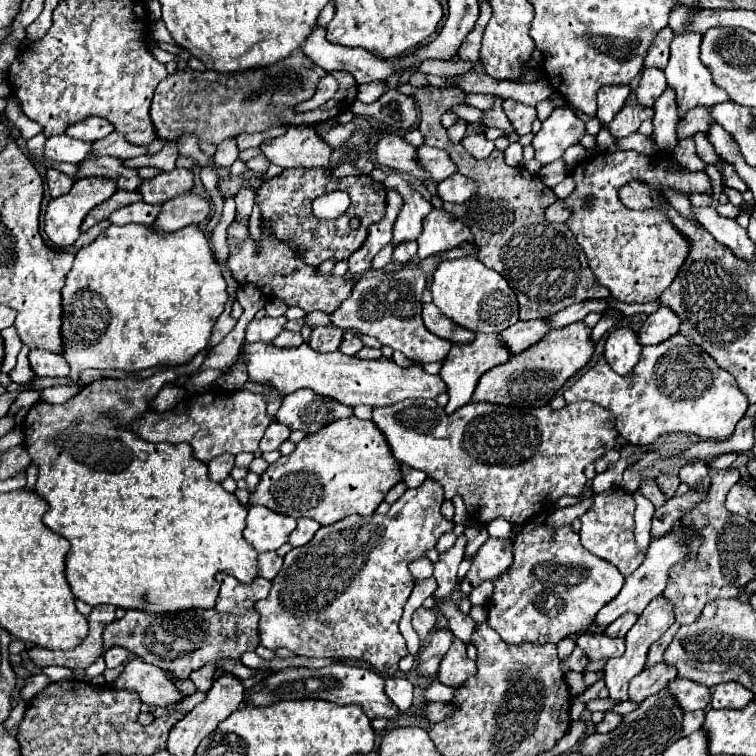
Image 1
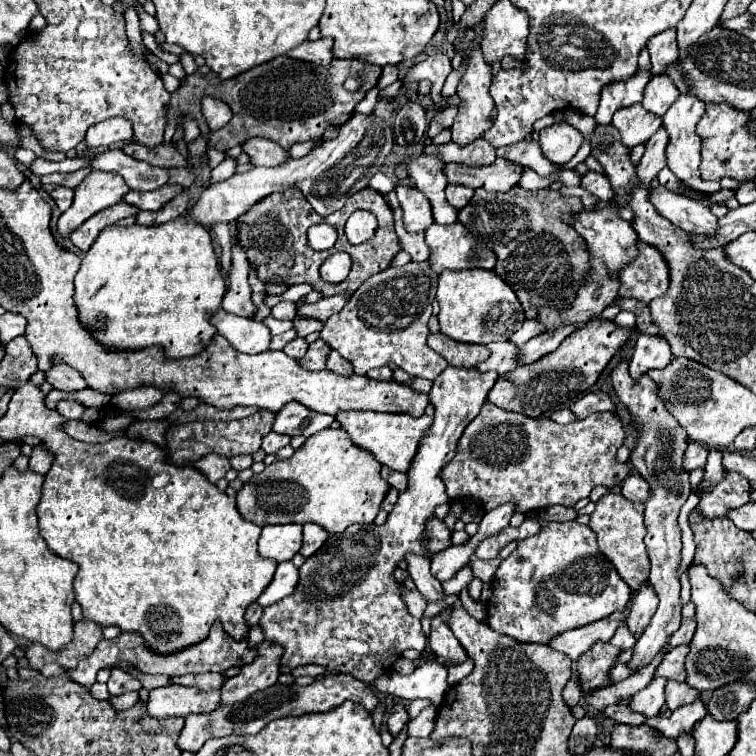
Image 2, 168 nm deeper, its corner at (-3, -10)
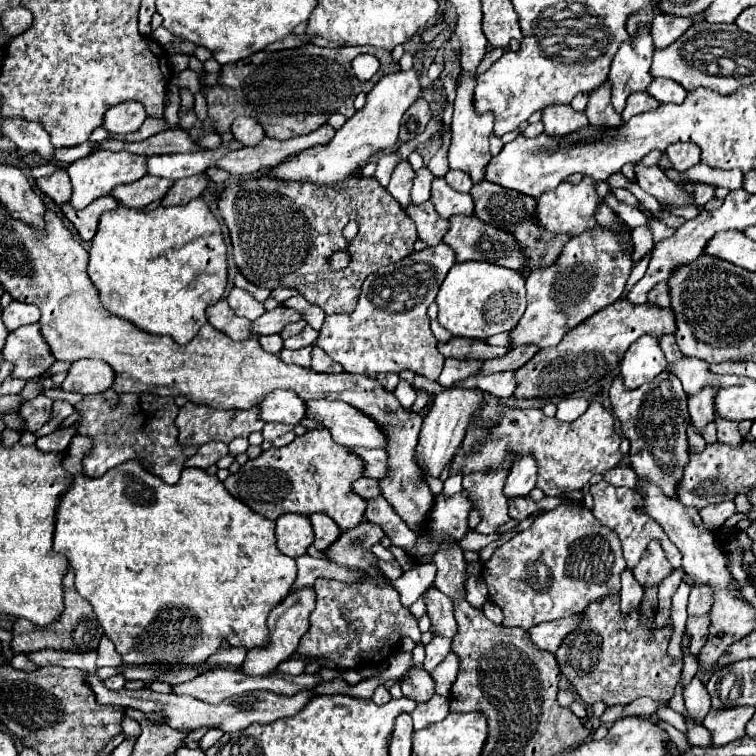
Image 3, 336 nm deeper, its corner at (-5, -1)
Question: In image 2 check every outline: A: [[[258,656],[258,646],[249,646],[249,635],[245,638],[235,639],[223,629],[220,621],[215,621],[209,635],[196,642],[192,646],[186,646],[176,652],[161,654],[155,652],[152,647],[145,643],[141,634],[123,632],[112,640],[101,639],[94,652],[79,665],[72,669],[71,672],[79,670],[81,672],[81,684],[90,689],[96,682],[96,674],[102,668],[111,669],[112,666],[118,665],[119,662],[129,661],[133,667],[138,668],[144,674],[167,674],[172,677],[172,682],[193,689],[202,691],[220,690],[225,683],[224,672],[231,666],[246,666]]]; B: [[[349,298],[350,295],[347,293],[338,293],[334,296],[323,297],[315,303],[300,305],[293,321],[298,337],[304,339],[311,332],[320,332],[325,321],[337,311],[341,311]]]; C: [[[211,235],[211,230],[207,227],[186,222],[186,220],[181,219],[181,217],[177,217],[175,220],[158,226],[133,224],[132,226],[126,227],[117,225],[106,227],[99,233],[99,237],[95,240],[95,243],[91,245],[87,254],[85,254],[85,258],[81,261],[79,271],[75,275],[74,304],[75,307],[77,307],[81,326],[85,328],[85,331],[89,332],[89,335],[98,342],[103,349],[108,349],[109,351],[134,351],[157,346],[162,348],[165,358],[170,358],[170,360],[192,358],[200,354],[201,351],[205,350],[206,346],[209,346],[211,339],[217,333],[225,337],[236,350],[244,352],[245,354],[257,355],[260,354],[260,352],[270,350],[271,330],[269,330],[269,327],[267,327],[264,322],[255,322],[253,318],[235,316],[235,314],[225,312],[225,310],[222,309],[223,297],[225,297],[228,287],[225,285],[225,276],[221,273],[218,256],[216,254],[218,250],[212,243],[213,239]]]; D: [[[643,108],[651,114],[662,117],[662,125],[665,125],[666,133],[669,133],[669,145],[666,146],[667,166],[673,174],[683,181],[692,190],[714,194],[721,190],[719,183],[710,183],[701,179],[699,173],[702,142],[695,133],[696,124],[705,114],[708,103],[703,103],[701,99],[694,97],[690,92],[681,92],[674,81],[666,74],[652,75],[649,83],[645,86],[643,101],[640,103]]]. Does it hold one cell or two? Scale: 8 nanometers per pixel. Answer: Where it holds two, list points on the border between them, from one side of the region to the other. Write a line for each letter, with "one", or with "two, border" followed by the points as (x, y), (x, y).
A: two, border (223, 673), (207, 671), (174, 675), (172, 677)
B: two, border (297, 315), (316, 317), (324, 322)
C: two, border (221, 309), (209, 319), (212, 326), (218, 332)
D: two, border (680, 91), (671, 104), (661, 116)

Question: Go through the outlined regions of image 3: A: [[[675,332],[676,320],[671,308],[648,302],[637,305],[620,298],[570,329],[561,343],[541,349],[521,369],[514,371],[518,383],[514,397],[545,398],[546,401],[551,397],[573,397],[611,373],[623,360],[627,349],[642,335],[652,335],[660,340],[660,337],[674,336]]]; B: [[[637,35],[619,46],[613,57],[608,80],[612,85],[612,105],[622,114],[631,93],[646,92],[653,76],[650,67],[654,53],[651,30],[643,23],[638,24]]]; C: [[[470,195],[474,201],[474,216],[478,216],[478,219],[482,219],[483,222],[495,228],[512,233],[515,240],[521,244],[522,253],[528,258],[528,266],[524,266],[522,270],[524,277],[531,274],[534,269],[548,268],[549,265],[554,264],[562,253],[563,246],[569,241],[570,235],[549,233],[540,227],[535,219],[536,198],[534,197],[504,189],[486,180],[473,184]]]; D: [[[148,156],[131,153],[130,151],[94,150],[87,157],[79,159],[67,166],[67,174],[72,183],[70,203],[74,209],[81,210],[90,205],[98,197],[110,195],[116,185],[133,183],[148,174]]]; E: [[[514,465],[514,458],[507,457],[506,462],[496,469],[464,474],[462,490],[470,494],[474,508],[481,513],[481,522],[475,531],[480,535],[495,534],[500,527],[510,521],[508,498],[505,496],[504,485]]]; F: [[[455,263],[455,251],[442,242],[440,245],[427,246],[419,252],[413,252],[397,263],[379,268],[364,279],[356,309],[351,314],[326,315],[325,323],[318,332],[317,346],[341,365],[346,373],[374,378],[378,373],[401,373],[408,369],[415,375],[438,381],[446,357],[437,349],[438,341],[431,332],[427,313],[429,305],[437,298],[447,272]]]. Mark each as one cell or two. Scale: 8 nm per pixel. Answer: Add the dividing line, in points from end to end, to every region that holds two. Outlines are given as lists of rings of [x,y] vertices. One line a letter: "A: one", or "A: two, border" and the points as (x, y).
A: one
B: one
C: one
D: one
E: one
F: one

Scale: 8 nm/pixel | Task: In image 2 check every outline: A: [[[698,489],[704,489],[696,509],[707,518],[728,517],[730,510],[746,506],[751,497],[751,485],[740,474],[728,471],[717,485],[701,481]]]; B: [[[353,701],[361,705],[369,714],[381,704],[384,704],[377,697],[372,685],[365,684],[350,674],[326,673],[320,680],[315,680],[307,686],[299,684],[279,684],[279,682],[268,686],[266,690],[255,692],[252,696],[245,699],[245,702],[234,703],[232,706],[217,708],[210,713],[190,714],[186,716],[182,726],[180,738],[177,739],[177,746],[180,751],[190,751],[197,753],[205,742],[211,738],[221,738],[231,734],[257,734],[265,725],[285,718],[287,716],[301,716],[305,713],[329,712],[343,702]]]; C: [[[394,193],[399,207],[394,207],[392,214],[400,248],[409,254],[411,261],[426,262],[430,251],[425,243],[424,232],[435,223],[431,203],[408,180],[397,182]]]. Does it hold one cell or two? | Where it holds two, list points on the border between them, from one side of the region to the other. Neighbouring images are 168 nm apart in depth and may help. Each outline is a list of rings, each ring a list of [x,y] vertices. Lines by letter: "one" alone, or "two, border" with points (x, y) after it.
A: one
B: one
C: two, border (400, 206), (403, 226), (410, 233), (423, 233)

